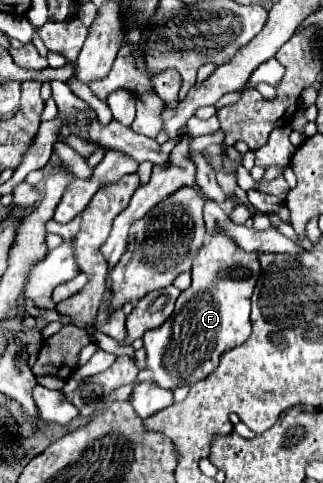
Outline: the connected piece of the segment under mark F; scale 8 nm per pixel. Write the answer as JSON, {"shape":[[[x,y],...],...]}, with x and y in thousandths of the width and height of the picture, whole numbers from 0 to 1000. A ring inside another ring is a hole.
{"shape":[[[666,468],[598,542],[598,588],[560,605],[536,654],[443,696],[455,729],[455,766],[474,770],[467,787],[498,803],[585,799],[635,787],[678,754],[690,729],[734,720],[777,692],[777,609],[808,567],[802,530],[759,522],[684,472]]]}

